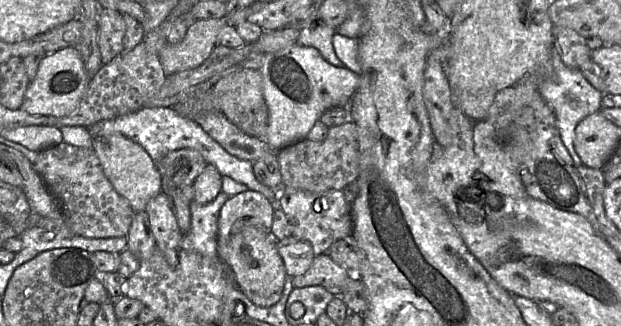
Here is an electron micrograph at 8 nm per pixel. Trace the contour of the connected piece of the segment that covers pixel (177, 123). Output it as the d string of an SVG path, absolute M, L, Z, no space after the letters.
M144 107L137 111L104 120L87 127L93 138L109 134L122 134L140 144L154 162L160 161L168 152L189 148L201 153L207 164L213 165L222 176L230 176L247 186L249 190L262 193L275 204L280 188L273 189L261 184L255 177L253 164L249 160L239 159L228 153L218 142L209 136L193 119L184 117L170 107Z

